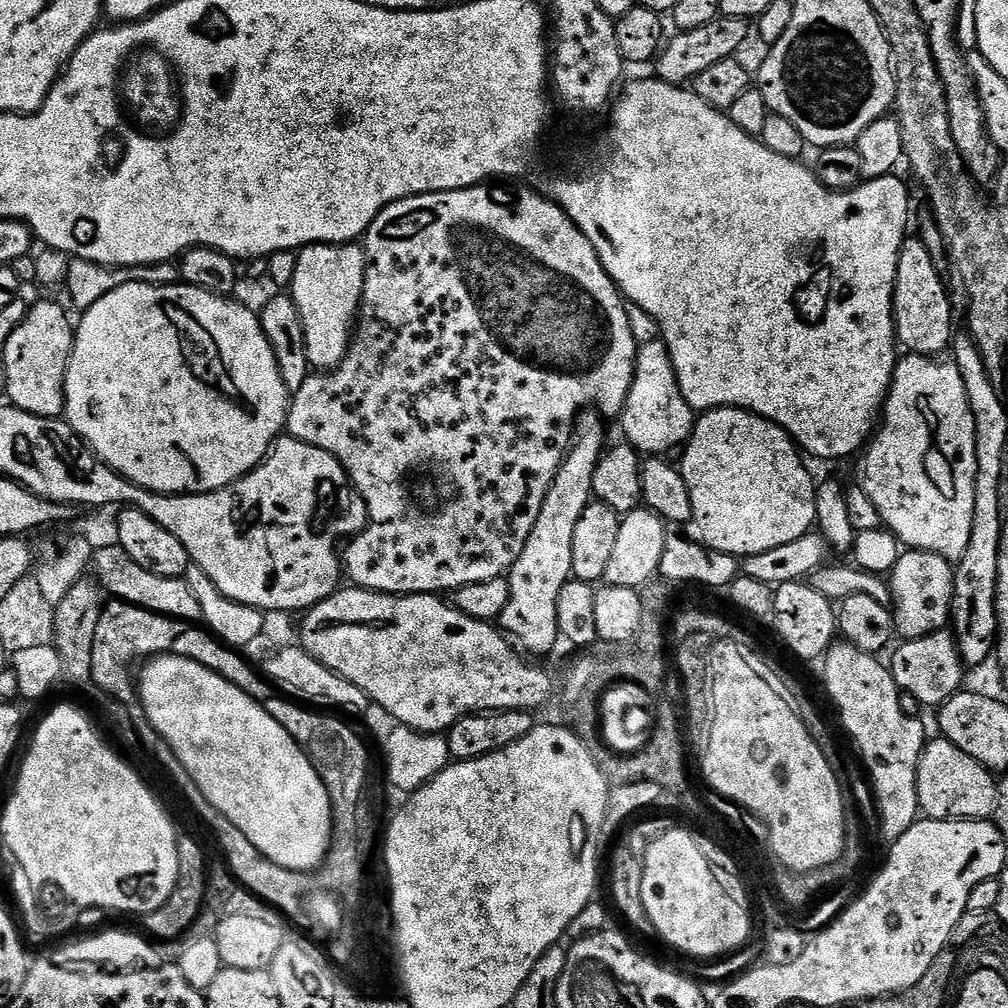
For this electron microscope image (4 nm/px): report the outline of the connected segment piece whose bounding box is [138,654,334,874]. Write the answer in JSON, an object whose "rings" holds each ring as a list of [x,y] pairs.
{"rings":[[[175,654],[151,657],[144,666],[138,672],[138,691],[146,718],[172,747],[176,761],[202,790],[206,802],[242,830],[270,862],[290,871],[315,873],[328,859],[334,827],[332,799],[307,751],[264,709],[261,701],[250,698],[214,670]]]}

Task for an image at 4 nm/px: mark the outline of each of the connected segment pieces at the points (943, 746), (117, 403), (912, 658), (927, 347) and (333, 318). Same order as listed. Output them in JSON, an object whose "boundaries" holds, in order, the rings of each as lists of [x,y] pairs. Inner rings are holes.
{"boundaries":[[[[946,738],[929,739],[918,762],[918,802],[929,820],[987,820],[995,817],[997,781],[993,773]]],[[[183,282],[170,285],[128,284],[118,286],[104,298],[99,298],[98,302],[82,312],[80,318],[80,324],[78,320],[74,328],[72,356],[68,360],[68,373],[64,379],[66,420],[105,464],[130,482],[151,492],[213,492],[238,482],[246,473],[255,470],[271,452],[277,436],[285,431],[290,403],[289,390],[282,382],[276,355],[262,330],[259,315],[255,311],[251,312],[246,305],[239,304],[236,298],[215,296],[205,288],[196,288]]],[[[951,631],[931,632],[917,640],[904,640],[901,645],[890,659],[892,677],[901,693],[909,692],[920,704],[939,706],[961,691],[966,665]]],[[[918,238],[905,239],[900,251],[900,265],[896,279],[894,315],[896,318],[896,339],[914,356],[940,358],[951,349],[954,339],[952,332],[952,300],[948,288],[936,269],[937,257],[926,250]]],[[[359,243],[309,244],[297,255],[298,270],[290,289],[300,315],[306,338],[309,365],[316,370],[331,370],[344,361],[354,335],[360,299],[364,289],[364,271],[368,265]]]]}

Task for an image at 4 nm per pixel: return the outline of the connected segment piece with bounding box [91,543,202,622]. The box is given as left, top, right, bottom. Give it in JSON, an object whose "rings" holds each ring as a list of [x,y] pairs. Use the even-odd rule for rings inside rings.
{"rings":[[[115,543],[105,548],[97,547],[91,567],[109,597],[125,600],[128,604],[136,604],[151,612],[160,612],[163,616],[173,616],[175,620],[202,621],[202,606],[198,606],[187,579],[162,578],[158,574],[150,574],[150,570],[142,570],[142,566],[138,566],[138,562],[134,562],[134,558],[130,558],[130,554],[126,554],[126,550]]]}

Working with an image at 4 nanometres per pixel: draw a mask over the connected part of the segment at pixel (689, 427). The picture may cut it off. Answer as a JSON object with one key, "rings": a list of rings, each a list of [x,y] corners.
{"rings":[[[663,339],[639,345],[630,394],[626,394],[626,402],[618,417],[620,428],[624,431],[623,439],[641,454],[668,454],[664,452],[671,448],[679,449],[692,435],[697,419],[697,413],[686,402],[678,386],[676,371]]]}

